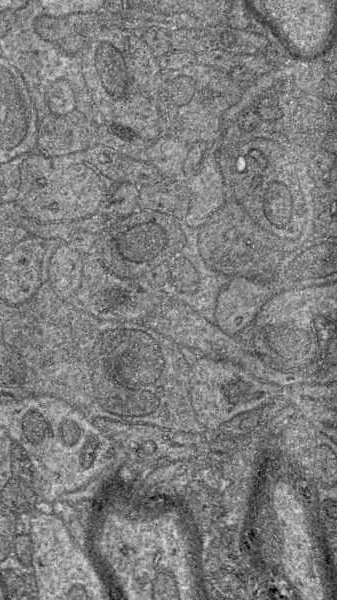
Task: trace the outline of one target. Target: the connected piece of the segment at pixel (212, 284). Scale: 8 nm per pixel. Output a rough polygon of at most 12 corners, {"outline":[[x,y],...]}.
{"outline":[[183,221],[180,255],[198,272],[194,293],[173,297],[215,324],[217,298],[230,277],[211,269],[198,244],[200,229]]}

